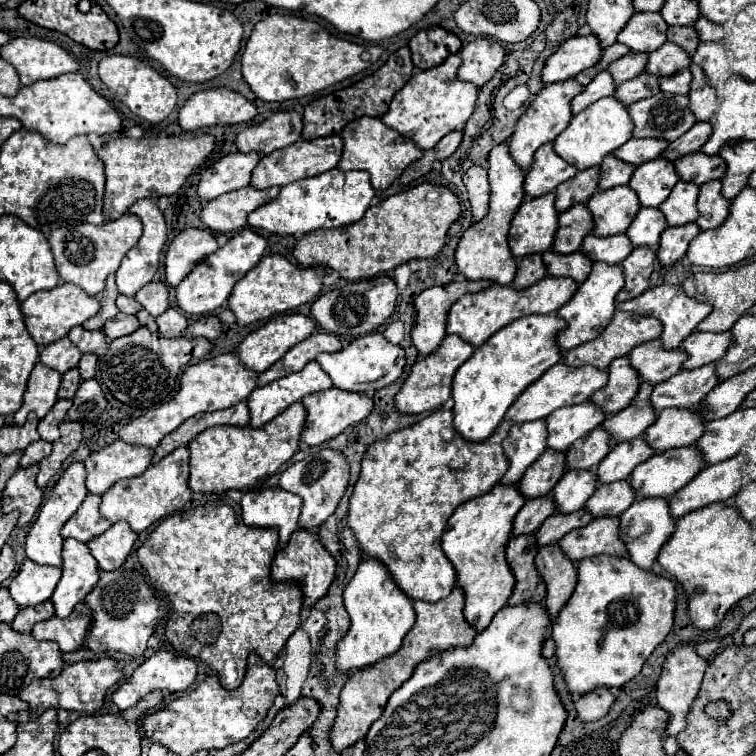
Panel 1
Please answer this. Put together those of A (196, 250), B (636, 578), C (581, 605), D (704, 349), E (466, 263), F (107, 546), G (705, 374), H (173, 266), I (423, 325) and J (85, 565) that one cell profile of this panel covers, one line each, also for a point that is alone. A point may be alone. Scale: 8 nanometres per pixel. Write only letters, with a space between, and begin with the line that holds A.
A H
B C
D
E
F
G
I
J

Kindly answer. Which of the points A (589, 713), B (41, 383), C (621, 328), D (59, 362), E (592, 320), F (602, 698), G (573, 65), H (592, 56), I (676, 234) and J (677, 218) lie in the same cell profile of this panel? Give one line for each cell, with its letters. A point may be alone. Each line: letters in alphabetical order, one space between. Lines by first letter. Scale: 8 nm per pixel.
A F
B
C
D
E
G H
I
J

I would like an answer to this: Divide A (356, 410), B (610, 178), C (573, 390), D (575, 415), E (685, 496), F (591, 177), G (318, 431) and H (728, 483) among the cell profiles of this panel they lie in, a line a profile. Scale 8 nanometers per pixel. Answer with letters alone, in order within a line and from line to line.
A G
B
C
D
E H
F

